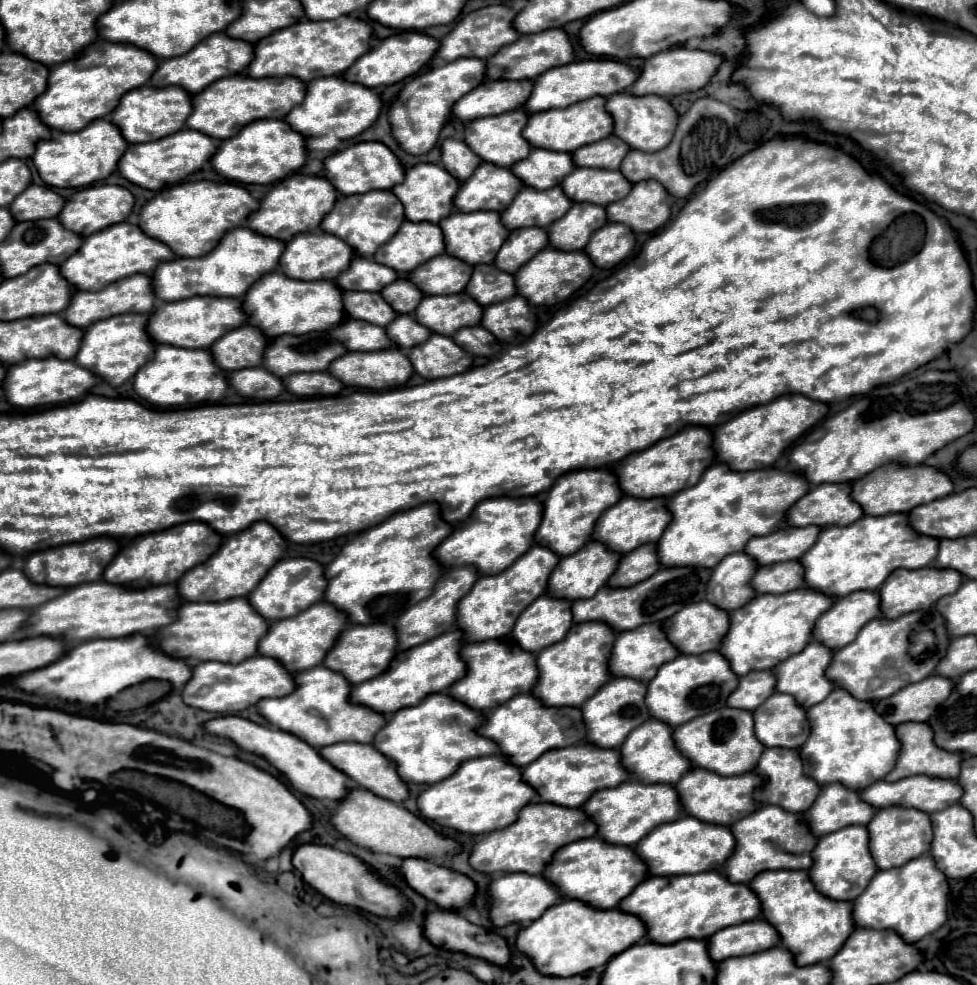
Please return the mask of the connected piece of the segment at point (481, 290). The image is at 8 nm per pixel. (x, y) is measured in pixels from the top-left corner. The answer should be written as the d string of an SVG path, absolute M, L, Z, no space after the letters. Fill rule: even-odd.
M476 265L474 277L466 287L466 293L474 297L482 307L492 303L506 301L516 295L516 281L514 275L500 271L494 265Z

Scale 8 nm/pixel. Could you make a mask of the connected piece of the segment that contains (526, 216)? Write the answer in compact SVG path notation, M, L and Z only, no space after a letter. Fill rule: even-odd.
M556 185L554 189L538 191L524 187L518 197L512 201L512 205L502 211L502 223L508 229L520 229L520 227L550 227L566 209L570 209L572 201L562 193L562 187Z

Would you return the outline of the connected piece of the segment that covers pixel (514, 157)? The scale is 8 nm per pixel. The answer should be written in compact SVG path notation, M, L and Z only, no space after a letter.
M514 109L492 117L480 117L474 119L474 123L470 123L464 129L464 141L476 155L480 155L480 159L494 163L498 167L512 167L514 163L526 159L532 151L532 145L522 137L522 129L526 127L526 123L528 123L528 113L522 109Z

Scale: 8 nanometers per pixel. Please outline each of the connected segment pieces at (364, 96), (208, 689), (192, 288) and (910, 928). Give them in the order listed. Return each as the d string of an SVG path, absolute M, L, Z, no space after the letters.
M332 75L310 81L302 105L296 105L286 119L292 129L298 129L298 133L302 133L304 137L318 137L332 131L338 139L352 139L366 131L378 119L380 111L382 99L374 89L366 85L354 85L340 75Z
M256 655L238 665L220 661L204 661L196 665L190 681L182 689L182 699L186 705L196 709L212 713L238 713L266 697L286 697L286 693L294 693L294 675L280 661Z
M250 227L232 229L206 257L174 259L162 263L152 273L154 293L164 301L182 301L186 297L196 295L242 299L246 295L246 289L250 289L250 285L254 285L258 277L264 277L266 273L272 273L278 267L278 257L282 255L282 249L286 249L286 243L260 235Z
M922 855L902 867L878 871L866 891L854 901L854 919L858 927L894 929L904 941L916 943L928 933L940 929L948 909L948 879L936 867L932 855Z

